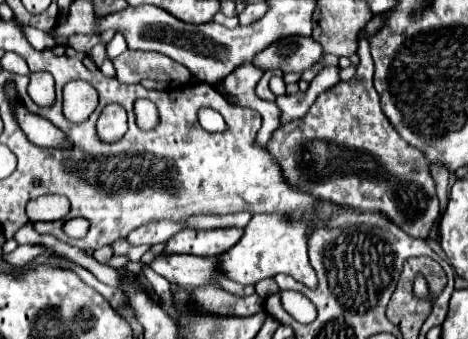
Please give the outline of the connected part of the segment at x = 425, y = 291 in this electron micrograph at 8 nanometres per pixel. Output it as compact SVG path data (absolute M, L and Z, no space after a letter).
M417 274L413 284L413 292L417 298L424 299L429 296L429 289L422 274Z

